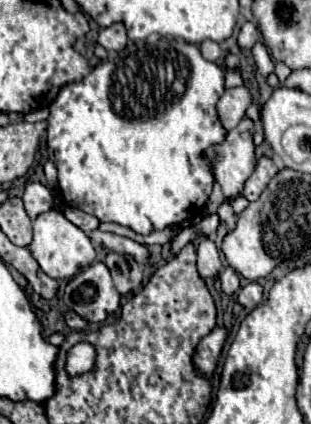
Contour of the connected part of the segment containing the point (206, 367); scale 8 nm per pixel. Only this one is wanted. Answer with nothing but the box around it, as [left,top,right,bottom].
[193,327,225,377]

